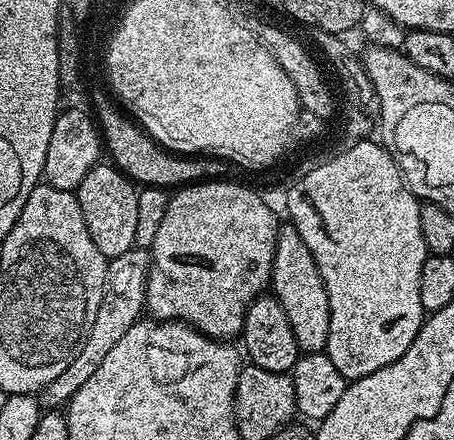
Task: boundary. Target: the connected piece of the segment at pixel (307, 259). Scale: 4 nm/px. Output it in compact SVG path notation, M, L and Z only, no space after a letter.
M291 224L281 225L276 235L270 290L278 304L282 304L286 320L290 320L290 328L301 354L325 353L330 336L330 300L326 296L326 284L310 248L306 248L306 240L298 236Z

